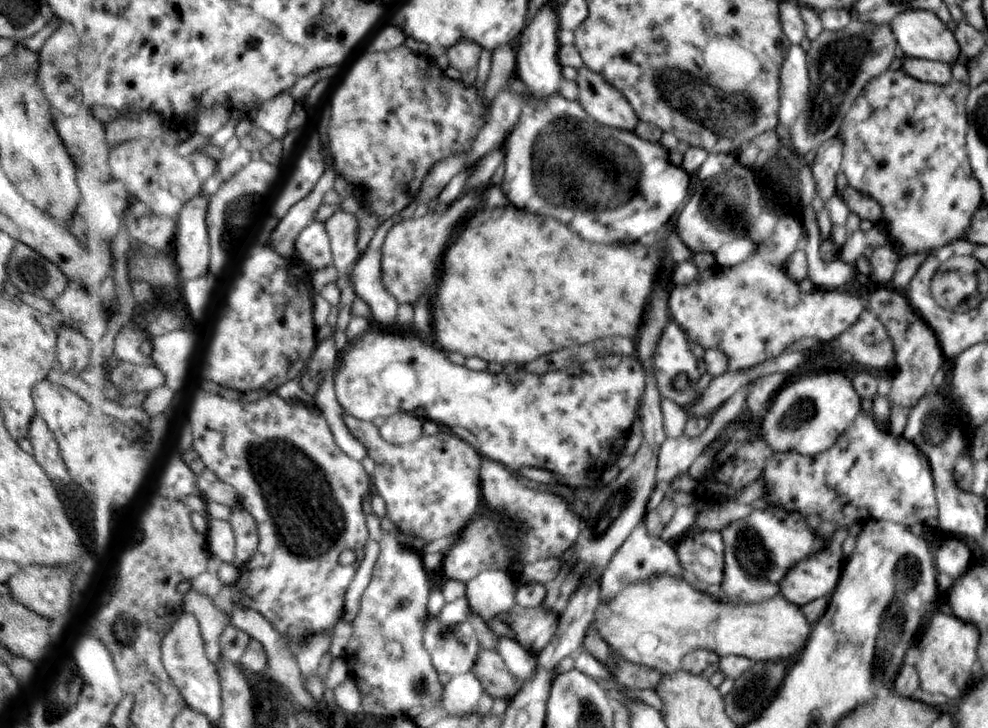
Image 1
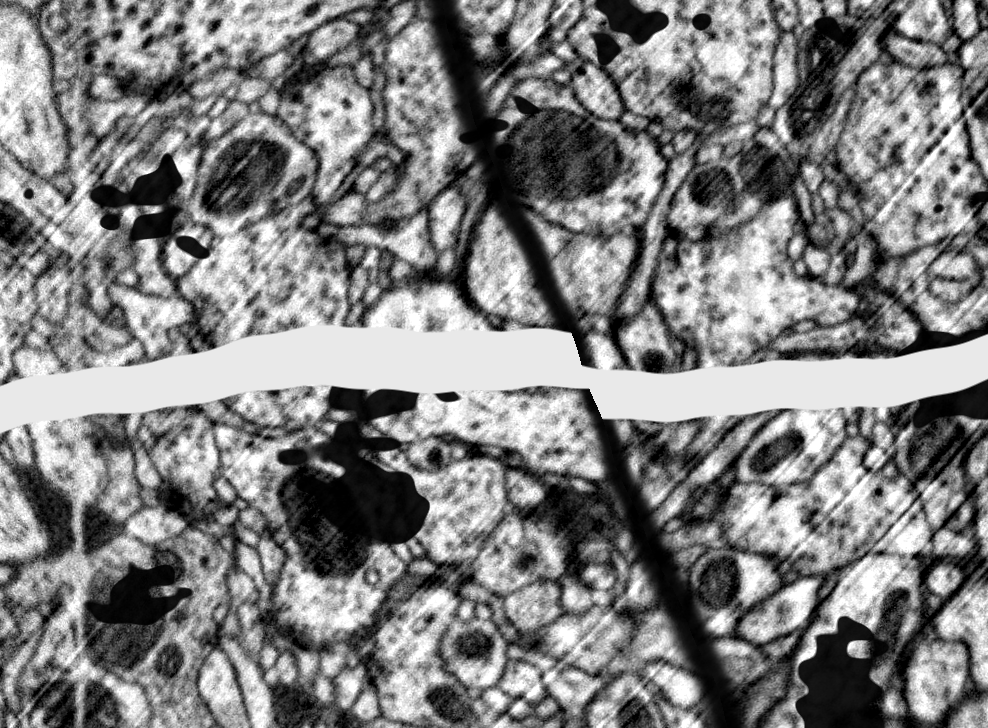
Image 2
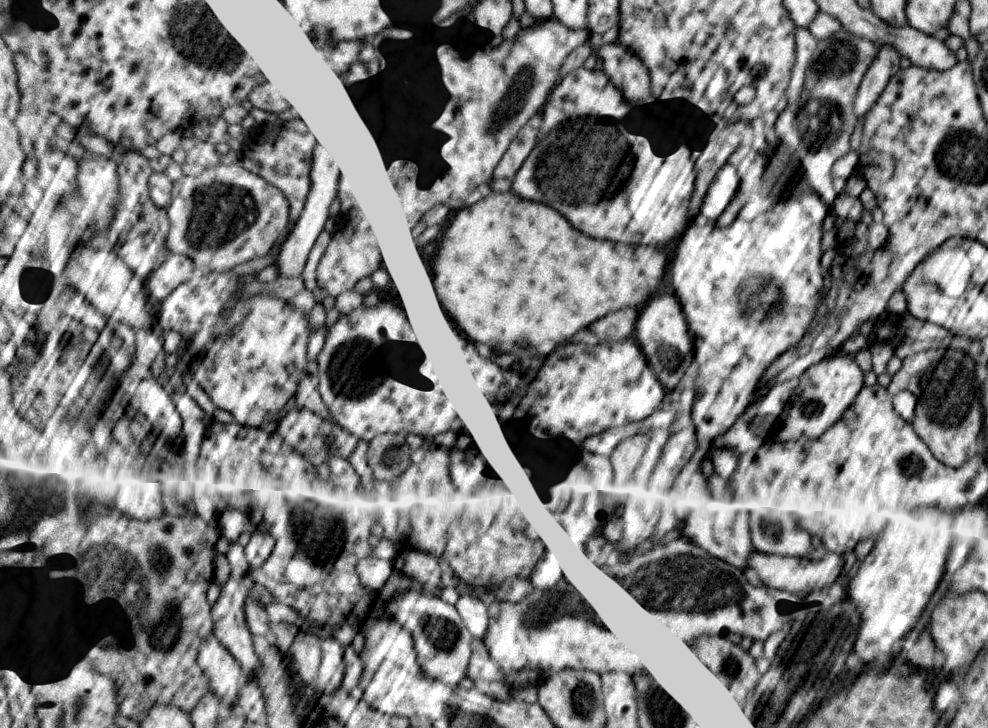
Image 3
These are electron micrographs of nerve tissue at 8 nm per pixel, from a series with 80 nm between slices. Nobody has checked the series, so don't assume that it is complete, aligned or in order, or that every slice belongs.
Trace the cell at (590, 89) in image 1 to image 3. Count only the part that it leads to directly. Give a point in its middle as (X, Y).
(628, 71)

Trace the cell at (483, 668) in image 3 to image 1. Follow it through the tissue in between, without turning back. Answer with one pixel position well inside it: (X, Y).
(491, 670)

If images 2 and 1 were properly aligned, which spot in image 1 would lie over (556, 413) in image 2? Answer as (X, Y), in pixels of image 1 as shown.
(525, 397)

